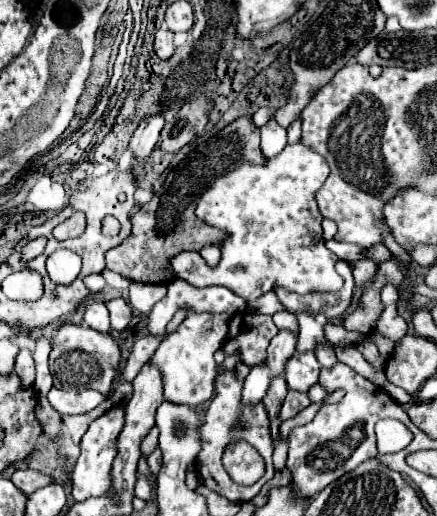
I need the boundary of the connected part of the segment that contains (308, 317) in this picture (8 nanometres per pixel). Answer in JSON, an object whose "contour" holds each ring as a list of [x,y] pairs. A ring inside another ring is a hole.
{"contour":[[[296,314],[300,324],[300,336],[296,352],[314,352],[318,346],[332,346],[324,336],[326,318],[324,314]]]}

